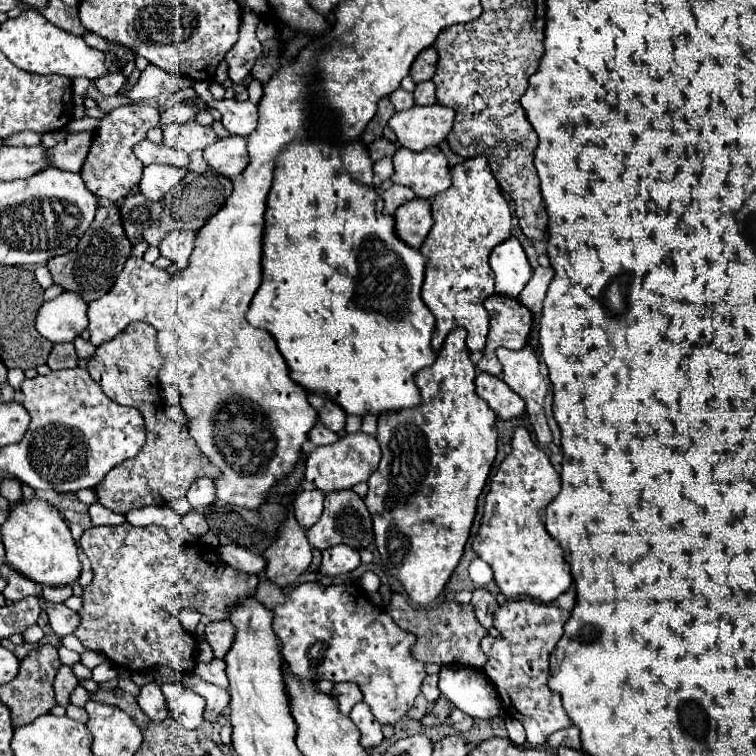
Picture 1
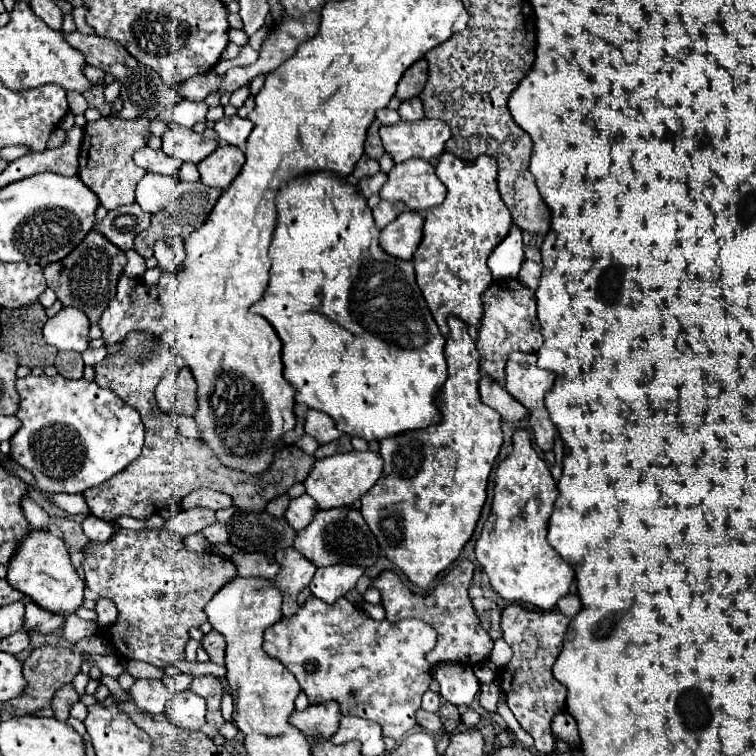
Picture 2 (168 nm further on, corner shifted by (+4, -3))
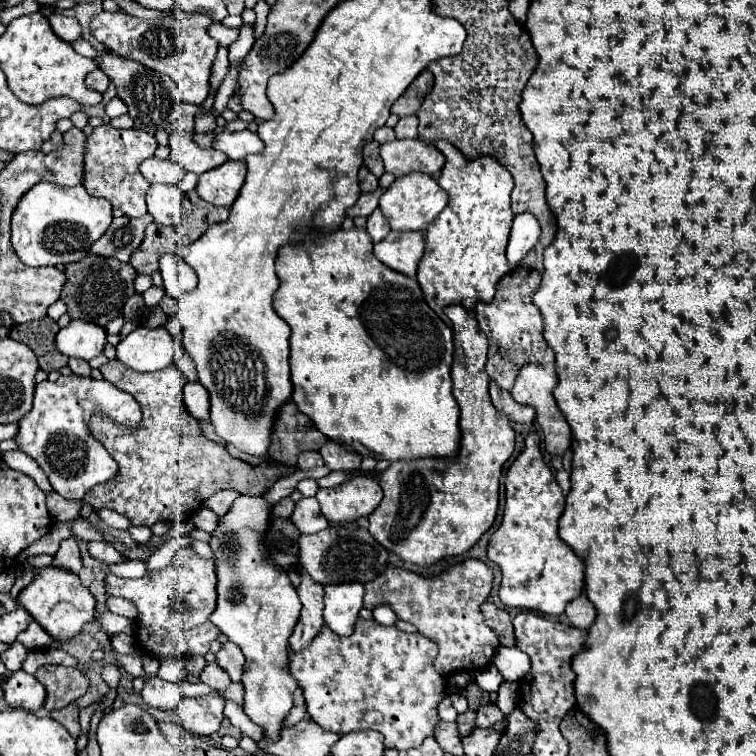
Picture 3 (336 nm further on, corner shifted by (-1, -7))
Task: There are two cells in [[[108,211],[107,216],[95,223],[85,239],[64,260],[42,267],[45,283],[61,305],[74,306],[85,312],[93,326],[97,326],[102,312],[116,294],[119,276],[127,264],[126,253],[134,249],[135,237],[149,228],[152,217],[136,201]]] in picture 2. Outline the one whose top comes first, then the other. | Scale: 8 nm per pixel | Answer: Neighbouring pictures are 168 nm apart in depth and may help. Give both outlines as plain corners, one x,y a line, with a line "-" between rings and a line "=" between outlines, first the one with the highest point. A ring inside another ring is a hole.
136,201
108,211
107,216
97,221
94,228
127,253
134,249
135,237
149,228
152,214
144,212
=
92,228
85,239
64,260
46,264
42,269
47,287
53,290
55,298
61,305
74,306
85,312
91,320
90,324
97,326
102,312
116,294
119,276
126,264
126,252
117,248
116,244
112,244
96,228

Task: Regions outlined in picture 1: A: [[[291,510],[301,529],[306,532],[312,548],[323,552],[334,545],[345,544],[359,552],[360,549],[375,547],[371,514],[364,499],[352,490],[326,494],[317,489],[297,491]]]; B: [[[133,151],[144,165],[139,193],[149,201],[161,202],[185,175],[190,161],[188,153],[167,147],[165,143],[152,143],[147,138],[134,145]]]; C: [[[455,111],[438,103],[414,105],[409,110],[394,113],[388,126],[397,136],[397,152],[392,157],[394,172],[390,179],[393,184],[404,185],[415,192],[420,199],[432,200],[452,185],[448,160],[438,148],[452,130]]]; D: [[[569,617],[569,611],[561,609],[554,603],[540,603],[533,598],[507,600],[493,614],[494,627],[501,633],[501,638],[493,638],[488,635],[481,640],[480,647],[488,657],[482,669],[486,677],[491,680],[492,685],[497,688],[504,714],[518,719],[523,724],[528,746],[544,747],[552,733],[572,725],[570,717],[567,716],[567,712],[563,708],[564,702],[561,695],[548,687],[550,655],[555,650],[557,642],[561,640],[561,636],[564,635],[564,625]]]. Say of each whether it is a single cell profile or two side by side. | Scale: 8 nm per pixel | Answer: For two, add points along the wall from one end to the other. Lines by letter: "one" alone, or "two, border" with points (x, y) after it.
A: two, border (325, 494), (323, 510), (319, 518), (305, 531)
B: two, border (144, 166), (150, 163), (161, 163), (184, 169)
C: two, border (399, 147), (415, 151), (420, 151), (429, 146), (437, 147)
D: one

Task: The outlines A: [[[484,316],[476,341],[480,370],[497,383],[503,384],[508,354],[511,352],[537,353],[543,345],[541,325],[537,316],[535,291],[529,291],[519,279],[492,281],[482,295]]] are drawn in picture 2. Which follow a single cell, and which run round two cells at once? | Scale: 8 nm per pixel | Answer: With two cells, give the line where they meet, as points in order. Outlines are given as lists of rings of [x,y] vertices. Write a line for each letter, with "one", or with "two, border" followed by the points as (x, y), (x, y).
A: one

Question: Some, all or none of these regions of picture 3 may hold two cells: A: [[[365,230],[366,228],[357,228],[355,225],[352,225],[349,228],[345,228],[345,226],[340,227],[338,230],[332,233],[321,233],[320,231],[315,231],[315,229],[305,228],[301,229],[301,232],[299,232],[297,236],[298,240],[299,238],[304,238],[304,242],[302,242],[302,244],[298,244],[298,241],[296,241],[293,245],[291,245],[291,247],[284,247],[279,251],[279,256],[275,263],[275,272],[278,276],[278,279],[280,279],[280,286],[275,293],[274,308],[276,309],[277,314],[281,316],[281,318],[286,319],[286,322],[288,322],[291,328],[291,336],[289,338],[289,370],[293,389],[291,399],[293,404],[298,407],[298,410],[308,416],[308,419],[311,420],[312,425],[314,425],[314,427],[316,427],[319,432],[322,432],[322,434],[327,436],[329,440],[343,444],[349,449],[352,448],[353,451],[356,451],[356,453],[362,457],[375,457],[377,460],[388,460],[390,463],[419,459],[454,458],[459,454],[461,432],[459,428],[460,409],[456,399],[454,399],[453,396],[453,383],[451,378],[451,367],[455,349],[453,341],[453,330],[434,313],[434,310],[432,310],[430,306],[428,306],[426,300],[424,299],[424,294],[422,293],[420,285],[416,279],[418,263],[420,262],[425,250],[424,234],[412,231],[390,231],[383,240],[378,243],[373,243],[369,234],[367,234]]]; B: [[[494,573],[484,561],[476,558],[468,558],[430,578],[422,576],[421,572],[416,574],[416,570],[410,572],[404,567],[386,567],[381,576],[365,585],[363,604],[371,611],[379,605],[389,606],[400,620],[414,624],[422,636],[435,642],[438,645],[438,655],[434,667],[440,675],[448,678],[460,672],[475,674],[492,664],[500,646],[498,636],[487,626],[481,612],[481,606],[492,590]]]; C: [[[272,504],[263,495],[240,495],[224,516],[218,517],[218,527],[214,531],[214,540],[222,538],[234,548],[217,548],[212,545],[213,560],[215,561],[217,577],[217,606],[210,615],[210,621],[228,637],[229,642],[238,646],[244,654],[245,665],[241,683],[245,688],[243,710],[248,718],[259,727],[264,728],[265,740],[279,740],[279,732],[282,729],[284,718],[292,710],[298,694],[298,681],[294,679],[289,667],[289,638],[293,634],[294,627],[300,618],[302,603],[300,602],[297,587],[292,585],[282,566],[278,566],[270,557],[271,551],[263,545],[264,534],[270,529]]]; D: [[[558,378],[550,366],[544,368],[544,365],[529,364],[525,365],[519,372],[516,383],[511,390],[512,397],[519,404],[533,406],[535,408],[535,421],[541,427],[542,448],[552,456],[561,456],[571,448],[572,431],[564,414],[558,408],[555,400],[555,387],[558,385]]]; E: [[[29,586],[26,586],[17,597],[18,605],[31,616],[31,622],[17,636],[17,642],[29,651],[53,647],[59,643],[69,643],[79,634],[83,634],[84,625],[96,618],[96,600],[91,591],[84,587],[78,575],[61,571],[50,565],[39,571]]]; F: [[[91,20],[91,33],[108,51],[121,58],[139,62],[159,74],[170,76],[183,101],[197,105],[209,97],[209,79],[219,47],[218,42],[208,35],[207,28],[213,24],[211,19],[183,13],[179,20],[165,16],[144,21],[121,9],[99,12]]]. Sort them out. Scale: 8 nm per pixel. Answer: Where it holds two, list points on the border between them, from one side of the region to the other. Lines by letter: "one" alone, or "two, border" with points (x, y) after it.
A: two, border (374, 243), (372, 253), (377, 259), (387, 267), (402, 274), (415, 277)
B: one
C: one
D: one
E: two, border (32, 620), (45, 630), (56, 643)
F: one

